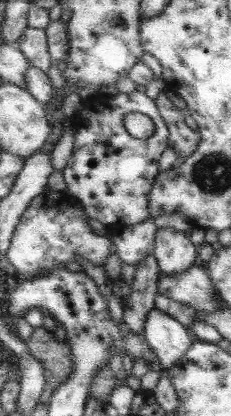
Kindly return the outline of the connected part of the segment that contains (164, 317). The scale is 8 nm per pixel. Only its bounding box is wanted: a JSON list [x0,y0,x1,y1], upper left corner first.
[145,308,197,374]

